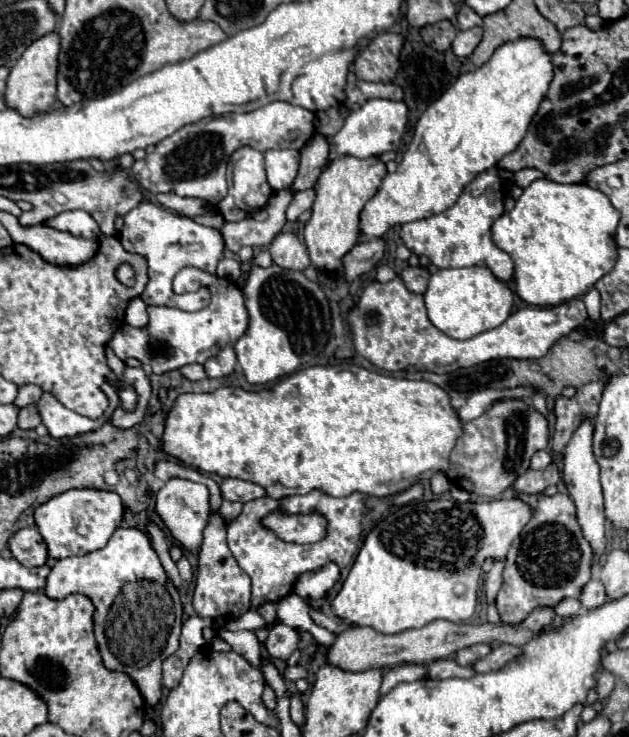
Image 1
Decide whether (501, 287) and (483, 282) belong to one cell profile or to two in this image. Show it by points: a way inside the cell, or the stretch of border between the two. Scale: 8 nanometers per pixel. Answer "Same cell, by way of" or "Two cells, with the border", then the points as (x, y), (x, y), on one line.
Same cell, by way of (492, 286)

